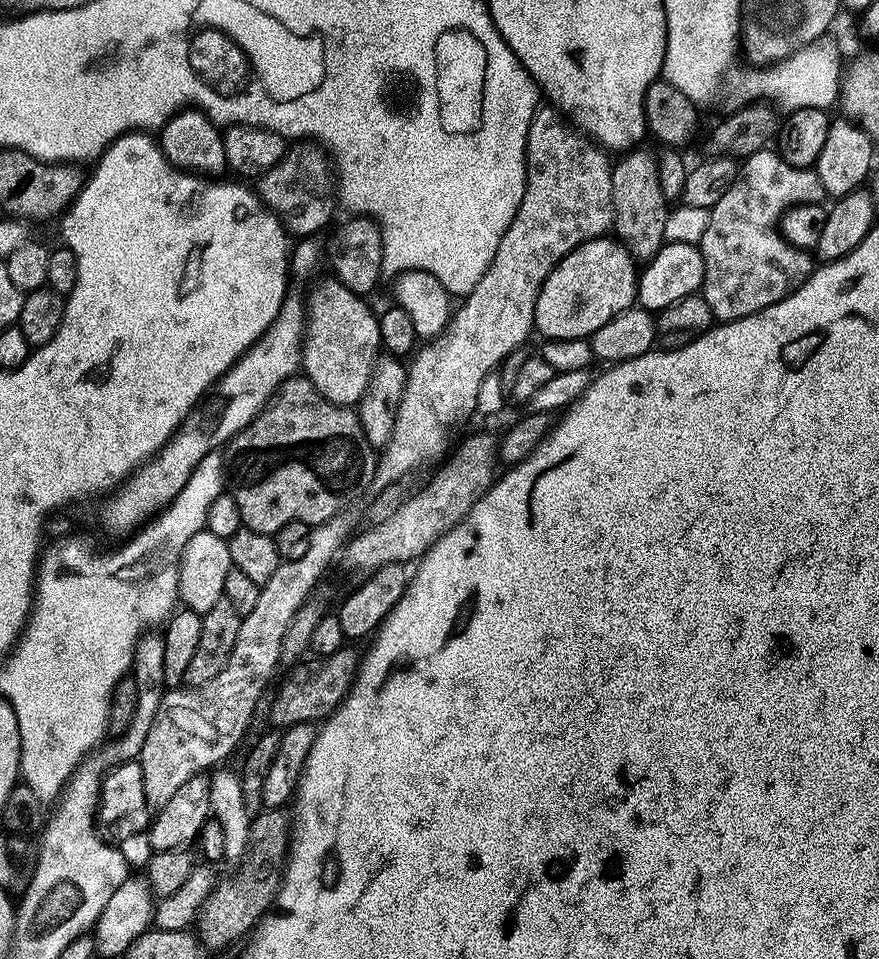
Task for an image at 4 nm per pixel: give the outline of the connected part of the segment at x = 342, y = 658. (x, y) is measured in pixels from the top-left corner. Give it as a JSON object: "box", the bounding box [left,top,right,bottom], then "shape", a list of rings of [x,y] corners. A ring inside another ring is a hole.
{"box":[268,646,361,730],"shape":[[[345,646],[329,656],[308,658],[300,662],[305,664],[297,663],[297,668],[277,686],[272,696],[272,705],[268,708],[268,720],[272,724],[269,725],[273,729],[283,730],[290,726],[327,720],[347,696],[348,689],[356,679],[361,653],[352,648],[355,647]]]}

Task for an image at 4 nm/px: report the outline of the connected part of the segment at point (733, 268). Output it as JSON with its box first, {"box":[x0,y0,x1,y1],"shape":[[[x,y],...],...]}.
{"box":[698,150,826,322],"shape":[[[763,150],[761,152],[756,152],[739,165],[739,176],[733,184],[729,186],[729,189],[722,194],[722,198],[718,200],[717,204],[710,209],[709,225],[706,226],[705,233],[702,234],[698,243],[700,253],[702,254],[702,262],[704,263],[704,287],[702,289],[702,295],[704,297],[704,301],[706,301],[706,303],[710,306],[713,317],[720,322],[746,318],[750,314],[766,310],[766,306],[777,304],[779,300],[785,300],[794,289],[800,288],[804,285],[806,278],[810,278],[810,274],[812,273],[814,267],[813,257],[809,255],[805,249],[795,248],[790,241],[785,240],[784,235],[780,233],[778,225],[780,218],[783,216],[786,209],[793,208],[796,204],[821,203],[826,196],[824,187],[818,178],[818,174],[812,168],[795,168],[794,166],[790,166],[780,157],[779,151],[770,151],[771,150]]]}

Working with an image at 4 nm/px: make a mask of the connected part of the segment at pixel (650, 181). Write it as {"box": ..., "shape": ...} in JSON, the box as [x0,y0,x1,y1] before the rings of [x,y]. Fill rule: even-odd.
{"box":[612,146,670,262],"shape":[[[637,146],[621,155],[612,166],[612,228],[615,239],[637,262],[647,262],[665,244],[666,218],[670,202],[662,194],[657,153]]]}

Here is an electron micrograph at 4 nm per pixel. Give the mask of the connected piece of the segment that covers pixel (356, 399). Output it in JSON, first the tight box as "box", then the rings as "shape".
{"box":[303,278,382,406],"shape":[[[327,278],[306,296],[308,319],[304,326],[304,363],[303,375],[331,404],[345,406],[359,405],[362,394],[376,368],[376,362],[382,352],[380,342],[379,319],[368,309],[368,300],[355,296],[346,286],[342,286],[335,278]]]}

